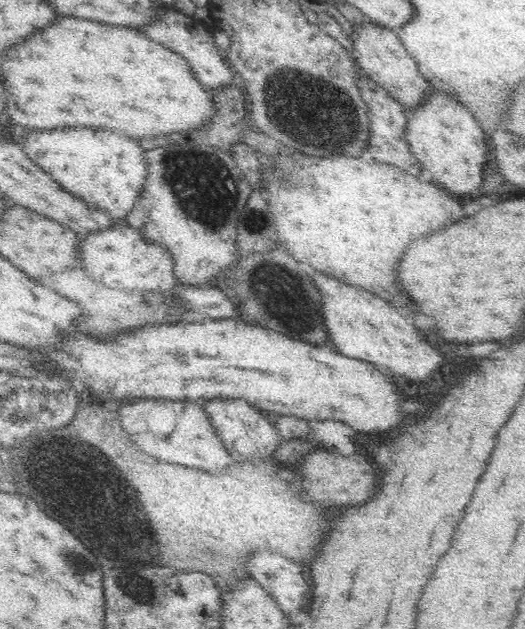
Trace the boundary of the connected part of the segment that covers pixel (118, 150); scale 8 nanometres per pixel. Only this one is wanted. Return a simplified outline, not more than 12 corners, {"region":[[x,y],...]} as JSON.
{"region":[[100,128],[36,130],[27,157],[122,221],[146,182],[142,150]]}

